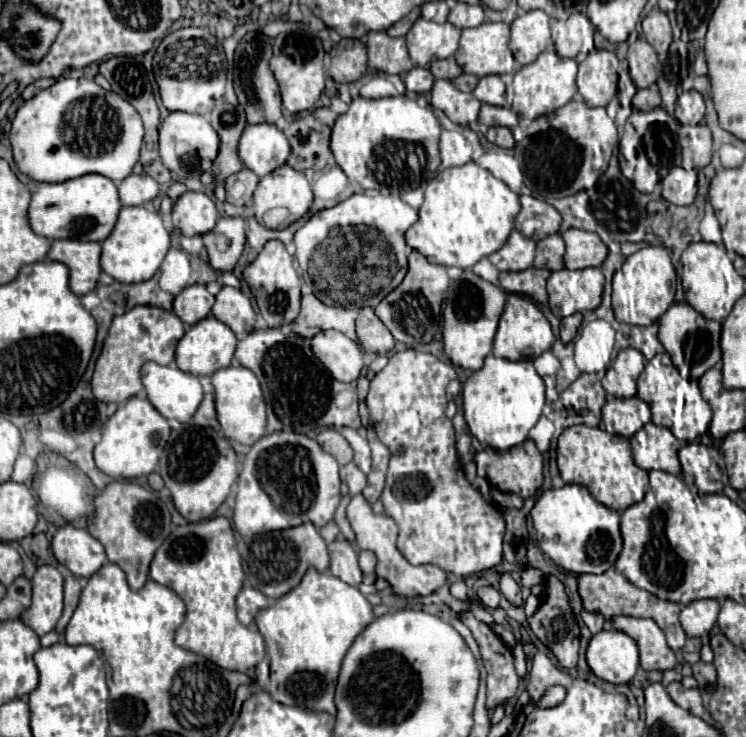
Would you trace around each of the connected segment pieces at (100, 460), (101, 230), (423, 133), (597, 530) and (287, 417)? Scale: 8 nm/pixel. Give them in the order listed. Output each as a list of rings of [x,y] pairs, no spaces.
[[[134,396],[124,406],[120,406],[116,414],[106,422],[102,440],[94,448],[96,466],[114,480],[118,478],[132,480],[148,476],[156,470],[168,436],[170,436],[168,420],[150,404],[146,396]]]
[[[84,174],[60,184],[38,184],[38,190],[32,194],[28,218],[32,230],[50,240],[74,238],[102,242],[112,232],[120,208],[118,188],[110,178],[100,174]]]
[[[394,96],[394,98],[354,98],[348,112],[338,116],[332,128],[332,154],[338,166],[344,170],[350,182],[358,182],[364,190],[378,188],[390,192],[404,192],[410,188],[422,186],[420,182],[428,174],[436,174],[440,166],[440,152],[438,152],[438,138],[440,138],[440,122],[432,114],[432,110],[418,106],[408,96]]]
[[[566,484],[558,490],[546,490],[532,508],[536,540],[540,550],[566,572],[602,574],[614,566],[620,550],[620,516],[598,504],[584,486]]]
[[[254,330],[238,342],[236,360],[252,370],[260,380],[268,406],[268,434],[274,430],[294,430],[310,434],[318,428],[334,426],[336,430],[350,426],[360,428],[358,398],[352,384],[338,382],[330,372],[322,370],[320,360],[312,354],[306,340],[298,334],[282,334],[280,330]]]

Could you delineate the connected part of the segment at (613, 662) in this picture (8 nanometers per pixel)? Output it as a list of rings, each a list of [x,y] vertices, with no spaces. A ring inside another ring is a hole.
[[[616,628],[592,636],[586,660],[598,678],[612,684],[628,684],[640,666],[636,642]]]

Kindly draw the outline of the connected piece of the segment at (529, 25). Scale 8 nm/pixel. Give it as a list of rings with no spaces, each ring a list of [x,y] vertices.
[[[542,10],[520,14],[512,22],[510,50],[518,64],[530,64],[550,44],[550,16]]]

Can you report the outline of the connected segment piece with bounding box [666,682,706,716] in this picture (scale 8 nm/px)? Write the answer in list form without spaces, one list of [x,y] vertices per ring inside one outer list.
[[[680,682],[668,684],[666,690],[668,690],[670,698],[672,698],[676,704],[680,704],[682,708],[688,708],[688,710],[690,710],[692,714],[696,714],[696,716],[704,716],[704,714],[706,714],[706,708],[704,708],[700,690],[686,690],[686,688],[682,688]]]

